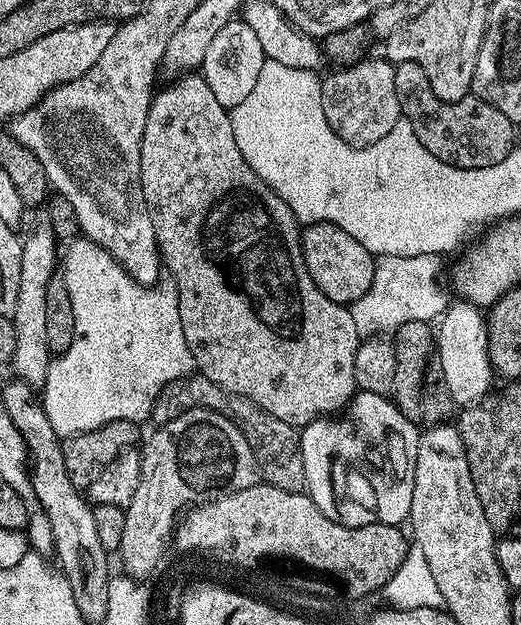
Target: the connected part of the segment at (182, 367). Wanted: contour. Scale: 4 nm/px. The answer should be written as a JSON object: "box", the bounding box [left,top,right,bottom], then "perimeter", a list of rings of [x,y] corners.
{"box":[41,239,195,439],"perimeter":[[[76,239],[66,246],[65,252],[61,257],[61,284],[67,289],[69,303],[73,303],[73,323],[69,326],[69,338],[71,342],[67,345],[63,357],[52,356],[51,366],[47,368],[47,374],[41,386],[41,404],[45,415],[49,415],[49,423],[53,426],[53,431],[61,439],[67,437],[78,438],[80,435],[102,429],[104,425],[114,421],[133,421],[136,423],[146,422],[150,418],[157,395],[169,384],[173,383],[178,377],[188,376],[195,369],[195,360],[189,351],[189,343],[185,343],[185,331],[181,331],[181,315],[179,314],[179,296],[174,284],[156,283],[150,287],[138,285],[121,266],[118,261],[111,256],[107,249],[102,249],[97,243],[86,239]]]}

